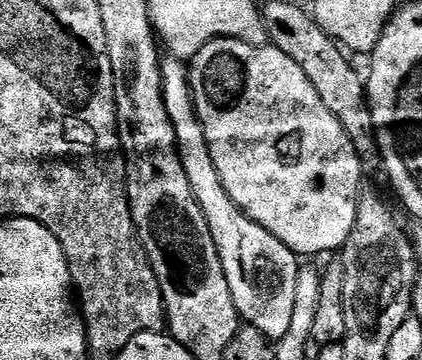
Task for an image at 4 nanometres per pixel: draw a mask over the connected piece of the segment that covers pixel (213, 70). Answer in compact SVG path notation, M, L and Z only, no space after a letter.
M215 38L212 42L208 42L208 46L204 46L204 50L200 50L200 54L196 54L188 64L190 93L194 99L194 109L200 126L204 130L204 138L208 142L212 162L216 162L216 174L220 174L220 182L224 186L224 190L228 190L228 198L232 198L232 202L236 202L238 209L260 226L264 226L264 230L268 230L268 234L285 240L288 250L292 250L295 256L305 258L305 256L318 256L321 252L337 253L348 242L358 217L358 201L360 193L363 191L362 172L364 173L364 166L360 162L358 151L352 146L344 126L340 126L340 122L332 115L332 110L328 110L328 106L324 106L320 94L316 94L316 86L312 86L312 82L308 82L304 70L300 70L300 66L296 66L296 62L292 62L292 58L288 58L288 54L284 54L284 50L275 48L273 44L269 42L250 43L249 39Z

